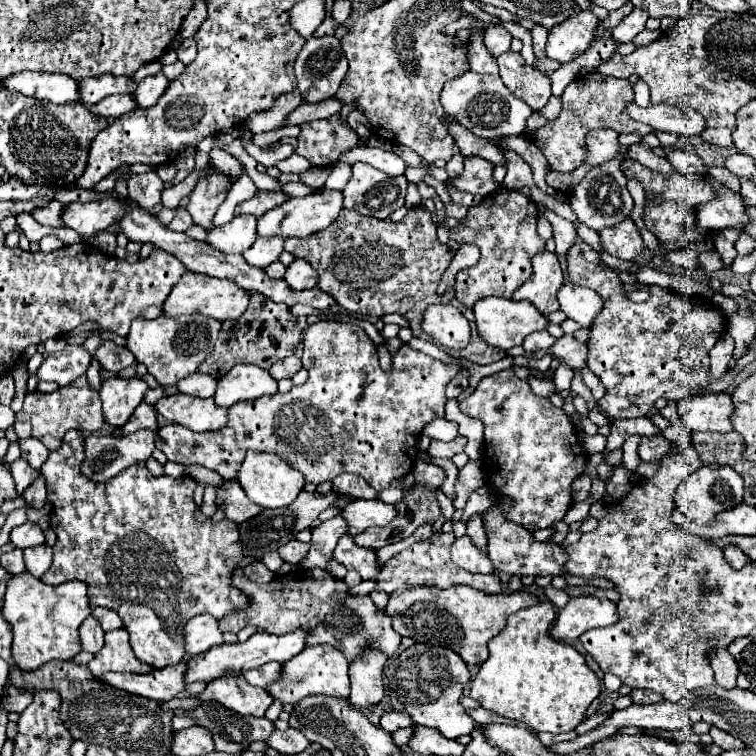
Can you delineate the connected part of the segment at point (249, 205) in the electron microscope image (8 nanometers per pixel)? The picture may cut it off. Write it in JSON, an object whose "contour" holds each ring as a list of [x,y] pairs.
{"contour":[[[258,189],[258,193],[248,199],[248,201],[242,201],[240,205],[236,205],[236,215],[254,215],[254,217],[262,217],[266,211],[282,205],[286,201],[286,195],[282,191],[262,191]]]}

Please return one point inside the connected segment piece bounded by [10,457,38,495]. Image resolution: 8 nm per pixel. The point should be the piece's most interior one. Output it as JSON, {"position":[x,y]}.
{"position":[23,474]}

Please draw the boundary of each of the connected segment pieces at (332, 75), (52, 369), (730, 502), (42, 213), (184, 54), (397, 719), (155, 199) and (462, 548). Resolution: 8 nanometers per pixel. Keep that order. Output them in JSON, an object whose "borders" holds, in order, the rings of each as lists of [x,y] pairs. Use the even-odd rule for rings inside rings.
{"borders":[[[[310,37],[302,47],[302,51],[298,53],[294,69],[296,69],[296,81],[298,81],[298,91],[302,99],[306,103],[318,103],[332,97],[338,91],[338,85],[342,83],[348,71],[348,61],[336,37]]],[[[66,345],[58,353],[50,353],[36,371],[40,381],[56,381],[60,387],[70,385],[74,377],[86,373],[90,365],[90,353],[82,345]]],[[[704,465],[704,469],[694,471],[676,489],[676,505],[686,515],[688,521],[692,521],[696,525],[712,525],[720,511],[732,509],[736,503],[742,503],[742,493],[744,493],[742,477],[738,477],[738,473],[734,473],[734,469],[730,469],[730,467],[712,469],[712,467]]],[[[52,201],[46,209],[36,209],[32,215],[38,223],[42,225],[50,225],[50,227],[66,227],[64,221],[62,221],[62,211],[64,211],[64,205],[58,203],[58,201]]],[[[194,37],[184,39],[182,45],[176,49],[176,53],[178,53],[178,59],[180,59],[184,65],[192,63],[194,57],[196,57],[196,43],[194,43]]],[[[390,711],[390,713],[384,713],[380,717],[380,727],[386,731],[386,733],[394,733],[398,729],[404,729],[404,727],[412,727],[414,723],[410,721],[410,715],[406,713],[398,713],[398,711]]],[[[154,171],[132,175],[128,179],[128,197],[136,201],[142,209],[150,209],[156,203],[160,203],[160,193],[164,189],[164,183]]],[[[468,535],[454,541],[450,555],[452,555],[452,561],[464,571],[470,571],[470,573],[492,573],[494,571],[488,555],[480,553]]]]}

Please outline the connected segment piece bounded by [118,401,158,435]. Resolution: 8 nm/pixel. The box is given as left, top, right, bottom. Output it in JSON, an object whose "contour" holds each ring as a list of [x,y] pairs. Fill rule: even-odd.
{"contour":[[[142,401],[134,409],[130,421],[124,427],[120,427],[118,431],[120,431],[120,435],[130,435],[130,433],[134,433],[138,429],[150,429],[150,431],[156,431],[158,429],[158,425],[156,425],[156,411],[146,401]]]}

